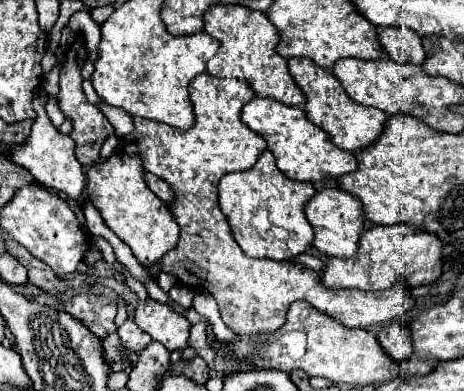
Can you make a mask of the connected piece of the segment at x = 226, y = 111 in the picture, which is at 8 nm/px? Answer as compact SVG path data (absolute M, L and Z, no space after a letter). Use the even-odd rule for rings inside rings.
M206 72L190 82L188 92L196 116L190 130L134 118L134 132L120 138L126 154L140 156L142 166L166 180L174 190L174 200L168 204L168 210L180 226L180 240L176 248L160 260L162 272L172 274L178 282L190 288L210 292L220 308L224 324L236 334L268 334L282 328L288 306L296 300L308 302L316 310L336 318L342 326L362 330L396 320L414 308L416 300L410 296L406 282L396 282L396 286L380 292L332 290L322 284L316 272L302 264L244 256L218 206L216 186L224 174L252 168L262 150L266 150L264 138L240 122L240 110L254 98L254 92L244 80L216 78ZM204 200L208 202L204 204Z

